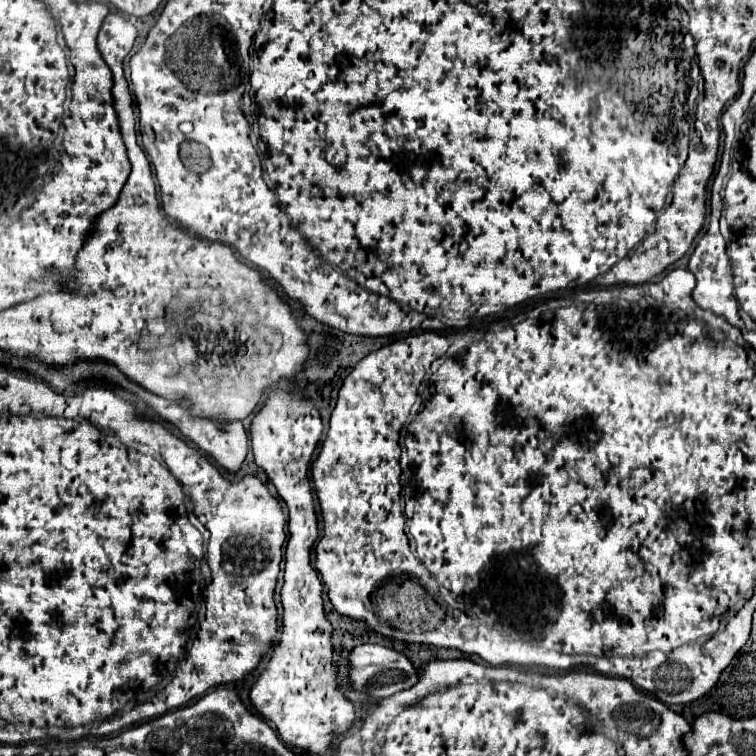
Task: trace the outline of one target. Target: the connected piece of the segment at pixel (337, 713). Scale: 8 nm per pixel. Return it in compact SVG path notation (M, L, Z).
M276 389L276 391L272 391L272 393L268 395L264 407L256 413L256 417L254 417L254 421L252 421L252 439L250 439L250 443L252 443L252 451L254 451L254 457L256 457L256 465L258 465L260 469L266 471L268 479L274 483L278 495L282 497L282 501L284 501L286 507L288 507L288 531L290 531L290 539L288 539L288 545L286 545L284 585L282 585L282 591L280 591L280 603L282 603L282 635L280 635L280 639L278 639L278 643L276 643L276 647L274 647L274 651L272 651L272 655L270 655L266 667L264 667L264 671L260 673L258 681L254 683L254 687L252 687L252 691L250 691L250 699L252 699L252 705L254 705L254 709L258 711L258 715L262 715L266 721L270 721L270 723L278 729L278 735L282 737L282 741L284 741L286 745L300 747L300 749L308 749L308 751L326 755L326 753L330 751L332 741L334 741L336 737L340 737L342 733L346 733L346 731L350 729L350 725L354 723L356 709L354 709L354 705L352 705L338 689L334 689L334 665L332 665L332 641L330 641L330 639L332 639L332 625L328 623L328 619L326 619L326 615L324 615L324 607L322 607L322 583L320 583L316 571L310 567L310 549L312 549L312 545L314 545L314 541L316 541L316 537L318 537L318 519L316 519L314 505L312 505L314 499L312 499L312 489L310 489L310 481L308 481L308 463L310 463L310 459L312 459L312 453L314 453L314 449L316 449L316 443L318 443L320 435L322 435L322 421L320 421L320 413L316 411L316 407L314 407L310 401L300 399L298 395L284 393L282 389Z

